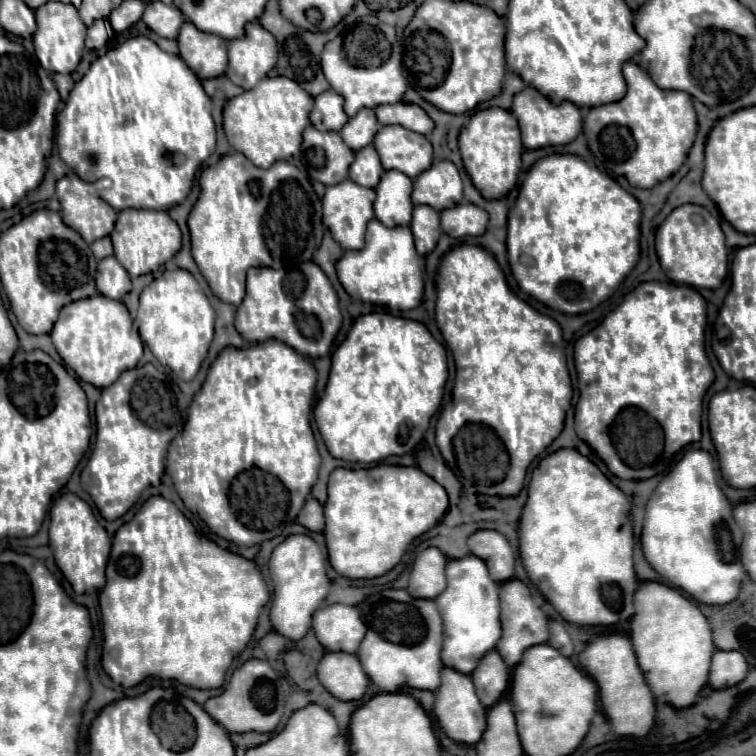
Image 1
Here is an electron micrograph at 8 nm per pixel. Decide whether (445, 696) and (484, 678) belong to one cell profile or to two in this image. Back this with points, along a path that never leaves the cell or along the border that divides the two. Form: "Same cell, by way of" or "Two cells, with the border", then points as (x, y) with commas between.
Two cells, with the border (470, 675), (471, 680), (474, 682), (474, 687), (476, 693), (478, 694), (479, 700), (483, 703), (483, 706), (486, 706), (488, 709)

